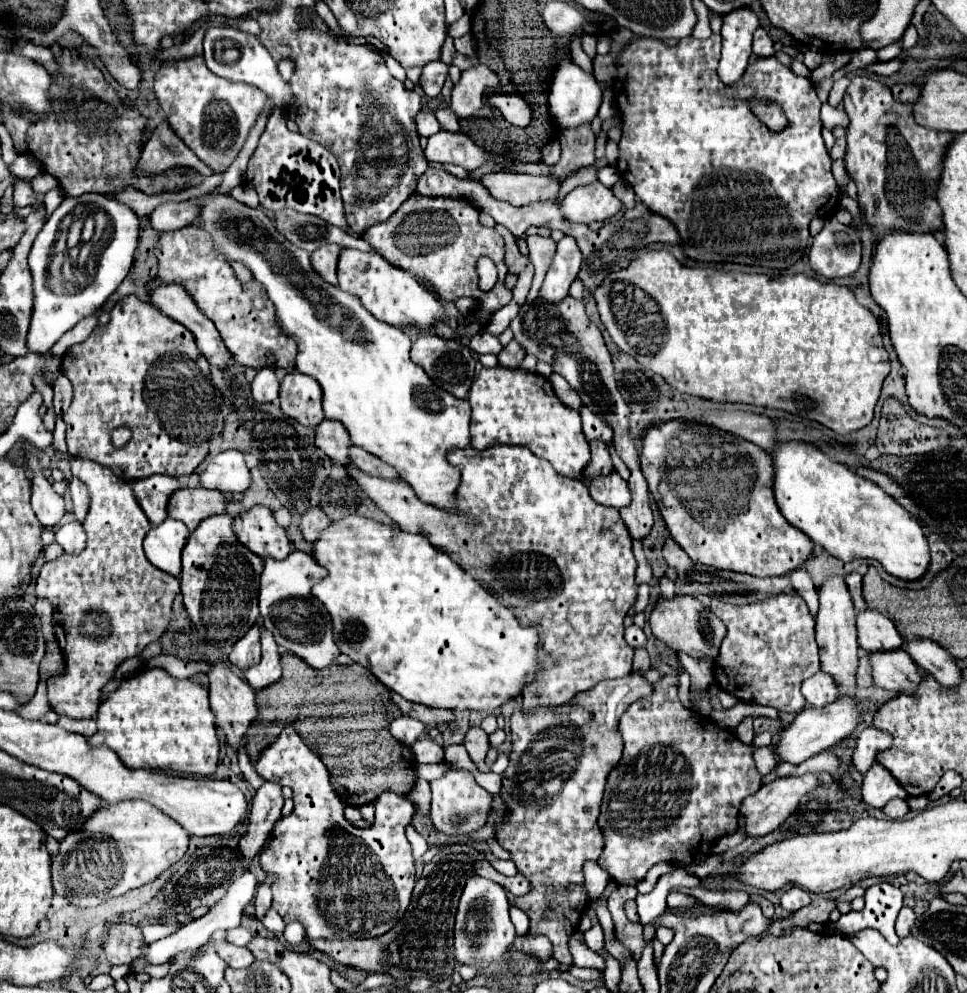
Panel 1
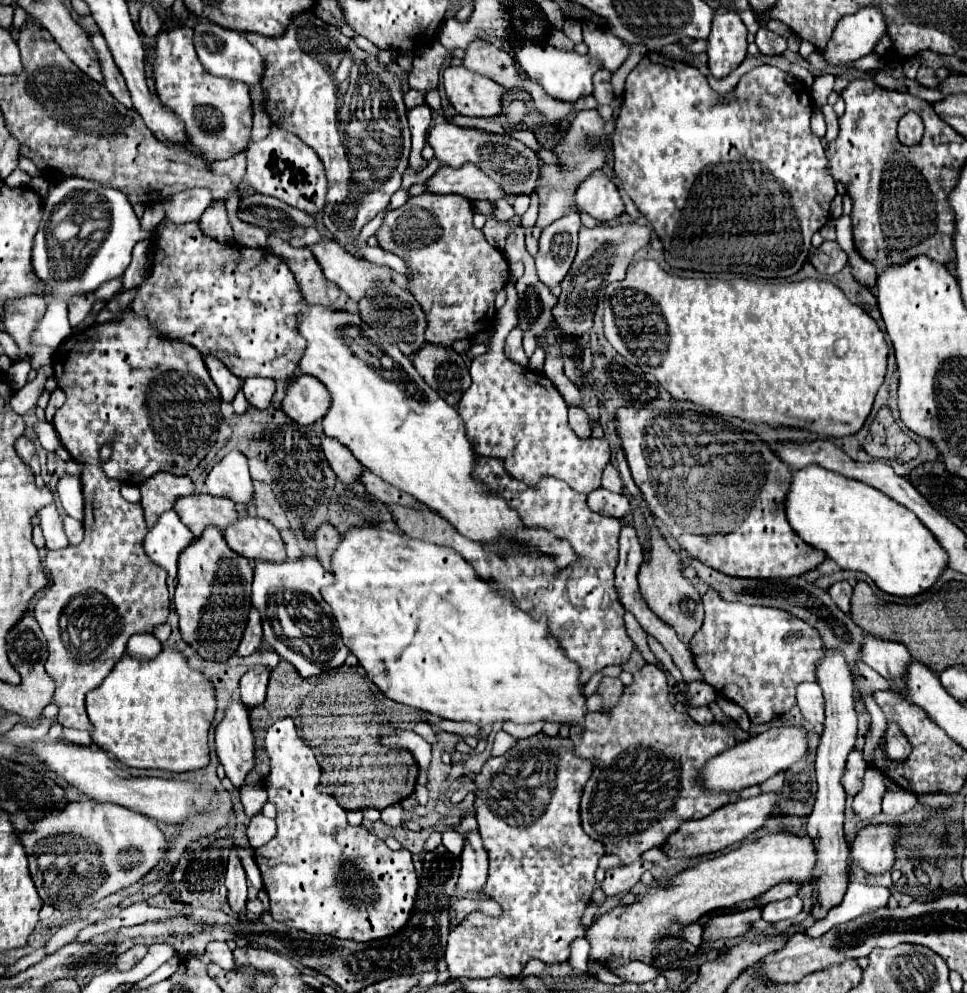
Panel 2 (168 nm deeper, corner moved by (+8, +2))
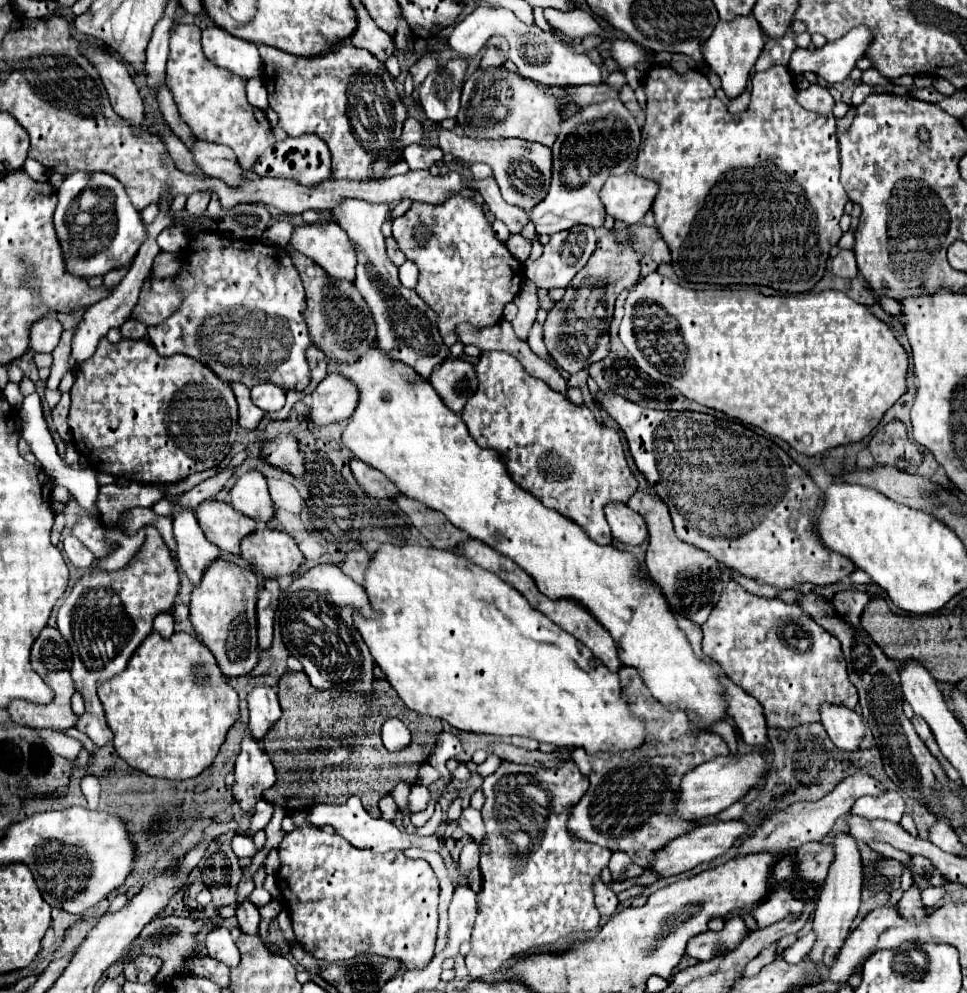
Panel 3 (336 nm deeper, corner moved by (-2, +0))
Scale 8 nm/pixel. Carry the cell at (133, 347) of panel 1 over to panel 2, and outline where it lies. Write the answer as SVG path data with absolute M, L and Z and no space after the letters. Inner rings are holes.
M127 309L117 321L93 325L71 335L53 355L53 371L67 401L55 413L53 427L77 463L99 465L109 477L139 485L157 471L187 475L209 453L217 441L221 417L221 395L209 377L201 353L179 339L161 339L145 315ZM103 443L113 443L113 455L107 463L99 461Z

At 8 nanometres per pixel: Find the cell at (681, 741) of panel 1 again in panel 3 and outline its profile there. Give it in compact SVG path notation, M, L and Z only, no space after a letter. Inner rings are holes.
M621 667L619 679L631 701L631 713L645 717L647 743L635 751L623 753L587 755L583 749L573 751L575 765L589 779L589 789L571 809L567 829L573 837L611 851L623 851L629 857L653 857L673 837L695 827L693 821L683 821L673 813L681 777L719 753L729 755L729 747L717 733L691 733L687 715L681 711L667 711L655 701L633 667Z

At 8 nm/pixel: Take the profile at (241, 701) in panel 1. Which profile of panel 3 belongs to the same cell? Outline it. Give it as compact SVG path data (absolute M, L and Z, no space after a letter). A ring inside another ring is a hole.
M245 737L241 743L241 753L235 761L235 783L233 797L239 807L249 813L261 799L263 791L275 785L275 769L269 755L253 737Z

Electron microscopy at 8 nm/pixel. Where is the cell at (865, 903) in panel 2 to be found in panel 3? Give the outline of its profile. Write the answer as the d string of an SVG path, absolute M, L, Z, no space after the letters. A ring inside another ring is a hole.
M809 933L805 937L799 937L791 947L787 947L783 951L783 959L787 963L799 963L799 961L803 961L803 957L811 951L813 943L815 943L815 935L813 933Z

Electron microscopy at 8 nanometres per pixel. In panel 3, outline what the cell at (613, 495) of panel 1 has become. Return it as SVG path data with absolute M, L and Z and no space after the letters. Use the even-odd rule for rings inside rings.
M613 503L613 505L607 505L605 511L607 511L607 521L611 525L615 541L625 545L641 545L647 539L649 535L647 523L643 521L641 515L631 511L627 505Z

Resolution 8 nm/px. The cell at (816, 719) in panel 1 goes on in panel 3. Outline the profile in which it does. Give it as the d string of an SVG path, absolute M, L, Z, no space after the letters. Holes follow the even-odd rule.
M747 753L743 757L733 757L733 755L715 757L713 761L707 761L695 767L691 773L683 775L675 813L681 813L685 821L701 821L705 817L717 815L735 801L739 801L763 777L763 771L765 771L765 761L761 753Z

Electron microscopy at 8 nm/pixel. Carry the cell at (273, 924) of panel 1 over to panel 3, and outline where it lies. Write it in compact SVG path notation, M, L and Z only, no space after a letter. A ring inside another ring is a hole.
M255 887L255 891L249 895L249 901L251 901L253 905L261 907L261 905L265 905L265 903L271 901L271 895L269 895L263 887Z

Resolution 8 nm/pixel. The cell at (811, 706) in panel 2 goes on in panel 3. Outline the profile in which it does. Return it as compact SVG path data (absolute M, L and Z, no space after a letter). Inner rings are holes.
M821 705L821 723L831 741L843 751L857 751L865 737L863 719L855 711L841 705Z

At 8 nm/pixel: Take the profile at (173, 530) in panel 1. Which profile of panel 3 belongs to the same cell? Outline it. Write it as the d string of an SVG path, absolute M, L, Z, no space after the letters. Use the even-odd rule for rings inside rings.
M177 509L173 515L175 515L173 531L177 541L179 565L191 579L191 583L199 585L207 565L211 565L211 561L217 561L221 557L221 551L217 545L205 539L205 533L199 527L193 511Z

